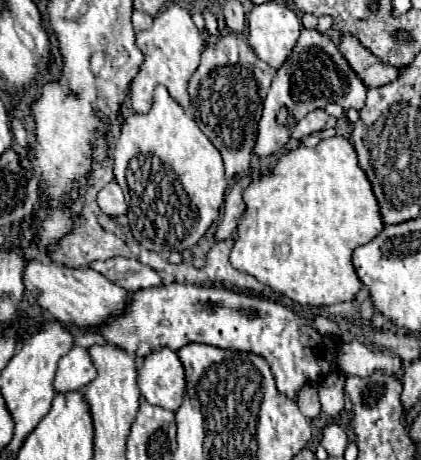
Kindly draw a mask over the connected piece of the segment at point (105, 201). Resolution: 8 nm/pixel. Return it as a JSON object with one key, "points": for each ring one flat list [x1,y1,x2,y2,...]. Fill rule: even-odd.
{"points":[[111,180,109,184,105,184,99,190,97,204,109,216,117,216,117,214,125,214,127,212,127,204,125,204,125,198,123,198,123,192,121,192,121,188,119,188,119,184,115,180]]}

